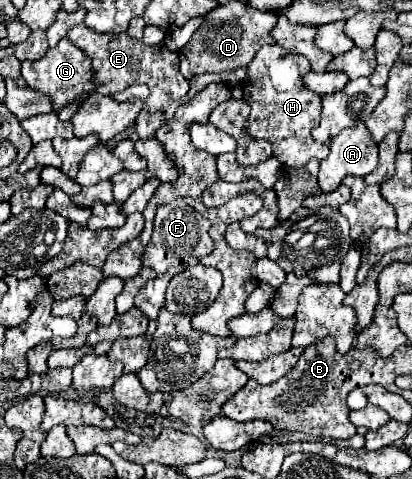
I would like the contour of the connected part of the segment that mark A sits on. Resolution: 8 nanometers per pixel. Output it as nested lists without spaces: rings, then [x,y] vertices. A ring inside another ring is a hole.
[[[355,123],[335,135],[329,149],[331,153],[321,161],[319,171],[319,187],[325,193],[337,189],[345,175],[365,177],[377,167],[377,143],[373,143],[365,123]]]

